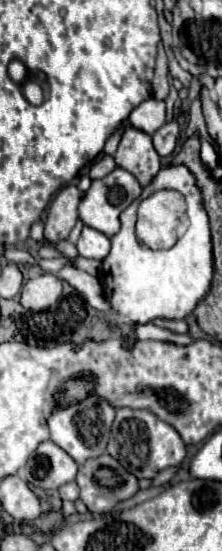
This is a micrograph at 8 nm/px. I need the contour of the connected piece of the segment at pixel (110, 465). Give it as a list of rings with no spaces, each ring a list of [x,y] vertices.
[[[102,455],[98,461],[86,461],[86,465],[78,469],[76,483],[80,487],[80,499],[90,513],[108,513],[118,501],[128,501],[138,491],[138,479],[110,455]]]

